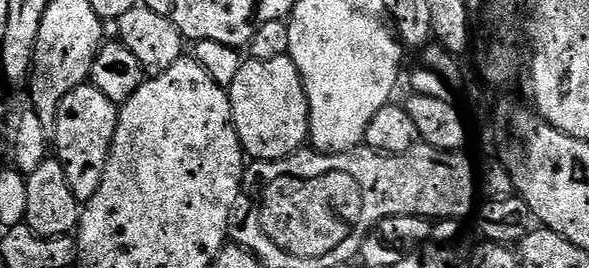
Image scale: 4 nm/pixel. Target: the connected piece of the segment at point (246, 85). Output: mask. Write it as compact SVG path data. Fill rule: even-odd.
M287 54L271 57L252 57L252 60L241 62L232 86L227 88L228 100L232 102L232 124L240 138L240 146L245 156L252 161L280 161L300 142L310 135L308 125L308 96L304 93L304 80L296 62Z

